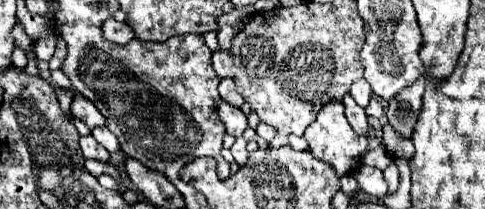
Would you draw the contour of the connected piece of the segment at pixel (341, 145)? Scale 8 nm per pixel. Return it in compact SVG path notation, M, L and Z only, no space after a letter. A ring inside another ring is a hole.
M332 100L330 104L326 104L320 112L314 124L308 126L308 130L304 132L304 138L308 142L308 152L314 154L314 158L330 164L336 170L336 176L342 178L346 174L354 174L358 170L358 166L362 164L362 156L368 148L368 140L364 136L358 136L346 116L344 116L344 104L338 100Z

